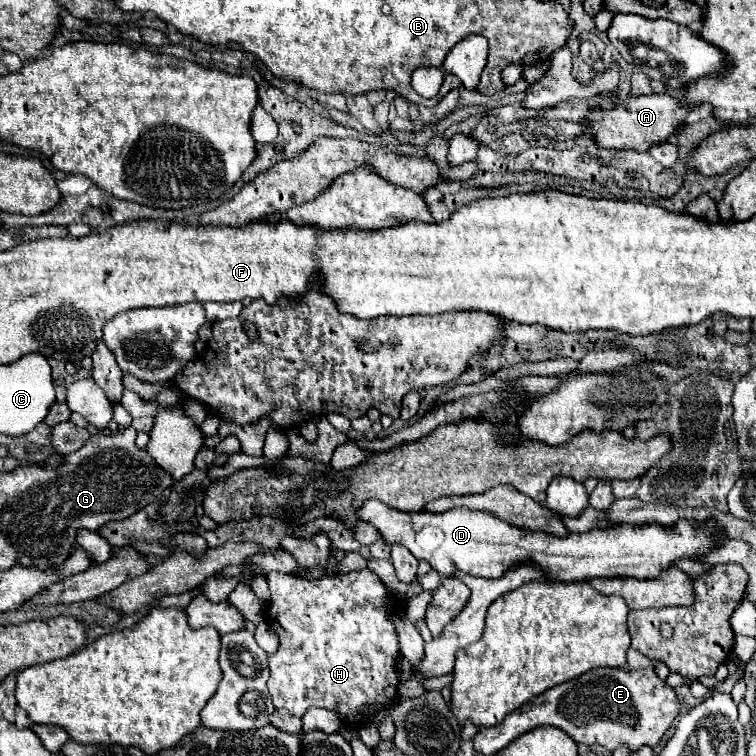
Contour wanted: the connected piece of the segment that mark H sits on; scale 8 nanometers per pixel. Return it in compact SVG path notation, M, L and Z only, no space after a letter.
M369 568L365 570L357 570L357 572L347 572L347 574L333 574L333 576L321 576L317 580L305 580L301 576L295 576L295 574L283 574L283 572L269 572L267 574L267 582L269 582L269 588L271 588L271 602L267 606L267 622L269 626L275 630L275 634L279 636L279 650L269 656L269 670L271 670L271 678L267 682L267 688L269 688L269 694L273 698L273 706L275 708L285 708L289 710L293 716L303 716L307 712L307 708L315 706L315 708L327 708L327 710L333 710L341 720L343 724L347 726L357 726L361 724L361 720L365 718L365 714L361 714L361 710L369 710L373 708L375 704L381 704L381 706L389 706L391 702L395 702L395 696L397 696L397 684L399 684L399 676L397 676L397 670L395 670L395 664L397 664L397 656L399 656L399 640L397 640L397 632L393 628L393 622L391 622L391 614L399 610L399 602L391 600L389 594L387 594L387 588L385 584L381 582L381 578L377 574L373 574Z

